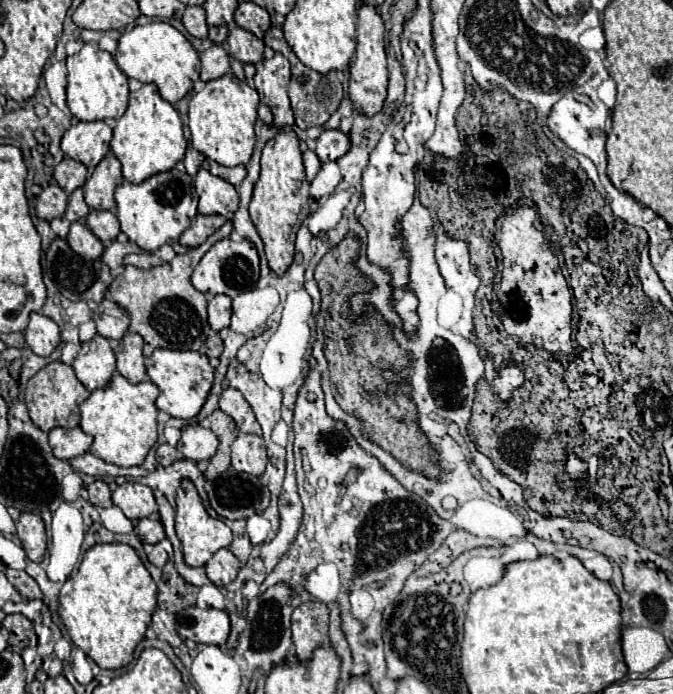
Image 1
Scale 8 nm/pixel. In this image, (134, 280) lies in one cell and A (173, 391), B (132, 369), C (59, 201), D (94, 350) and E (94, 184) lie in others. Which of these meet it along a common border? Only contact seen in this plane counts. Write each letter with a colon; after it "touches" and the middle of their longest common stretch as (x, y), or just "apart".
A: touches (174, 349)
B: touches (142, 341)
C: apart
D: apart
E: apart

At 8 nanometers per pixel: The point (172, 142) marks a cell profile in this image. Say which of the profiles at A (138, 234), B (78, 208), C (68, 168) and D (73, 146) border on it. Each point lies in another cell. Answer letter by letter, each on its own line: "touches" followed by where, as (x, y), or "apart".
A: touches (147, 178)
B: apart
C: apart
D: touches (111, 138)

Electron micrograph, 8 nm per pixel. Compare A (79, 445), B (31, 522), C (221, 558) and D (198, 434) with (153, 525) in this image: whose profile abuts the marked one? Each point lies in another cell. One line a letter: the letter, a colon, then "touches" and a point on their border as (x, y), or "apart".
A: apart
B: apart
C: apart
D: apart

